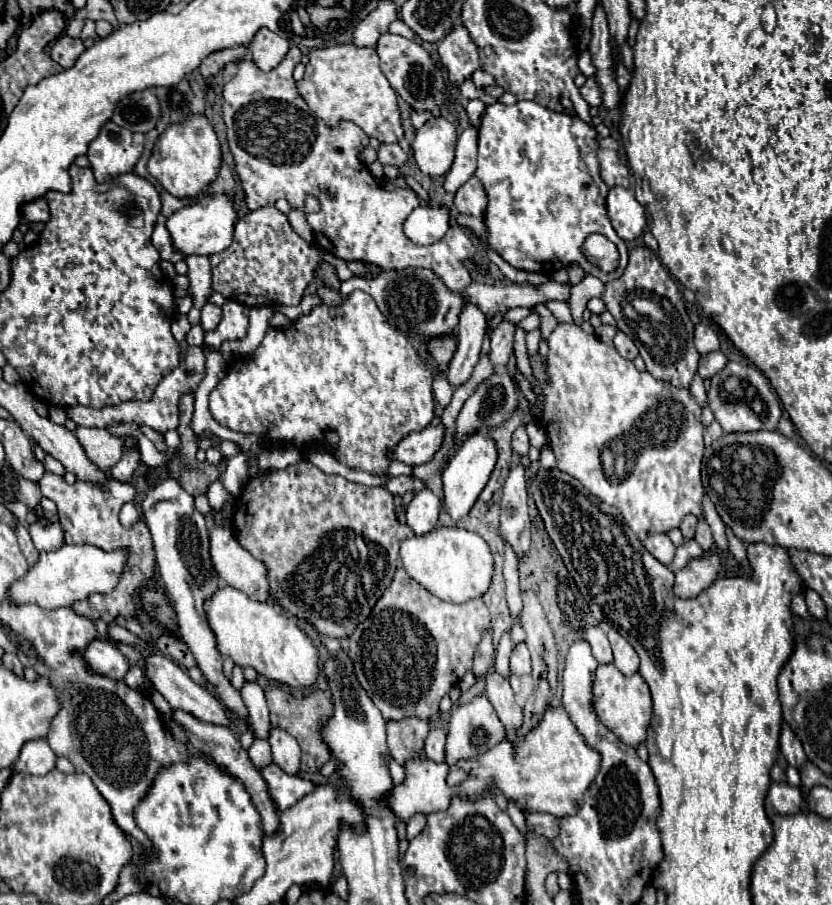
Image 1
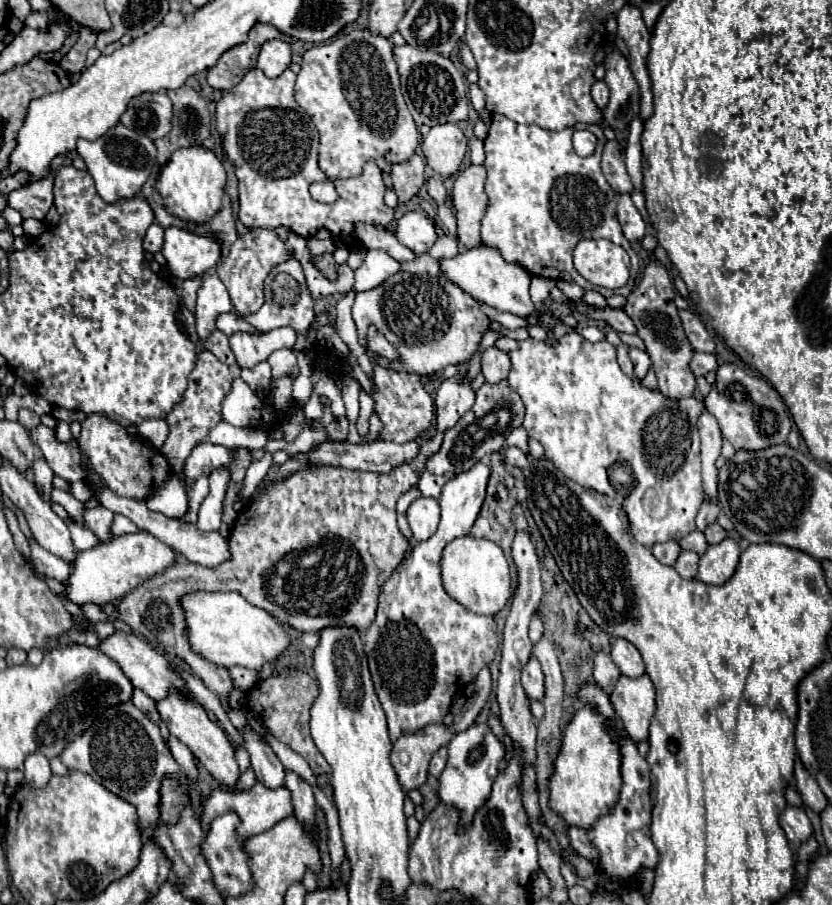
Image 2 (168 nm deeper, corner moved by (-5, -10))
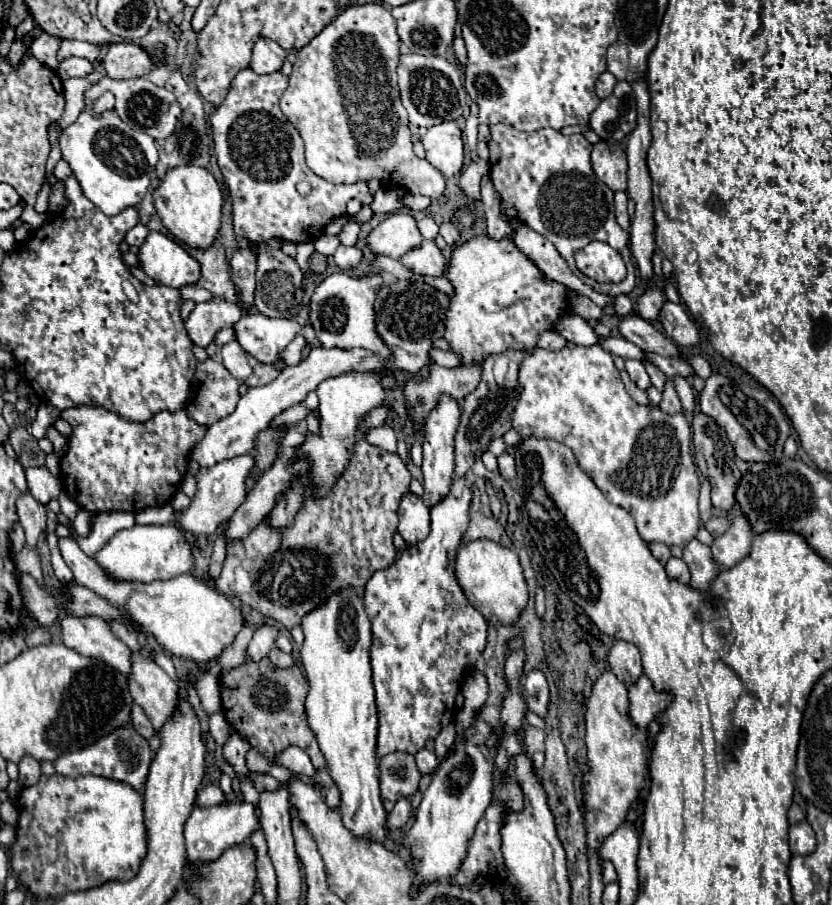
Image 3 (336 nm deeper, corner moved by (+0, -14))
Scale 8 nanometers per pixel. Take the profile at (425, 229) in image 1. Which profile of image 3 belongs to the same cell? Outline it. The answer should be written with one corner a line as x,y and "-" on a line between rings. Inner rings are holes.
395,212
367,234
367,246
375,254
401,258
405,252
419,248
421,232
407,212

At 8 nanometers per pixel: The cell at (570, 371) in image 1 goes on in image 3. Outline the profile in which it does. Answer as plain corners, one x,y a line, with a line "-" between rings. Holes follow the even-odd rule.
565,346
563,350
559,352
549,352
549,350
543,350
543,348
531,348
529,350
531,356
525,358
525,362
521,364
521,386
523,386
523,392
519,396
519,402
515,406
515,412
513,412
513,428
523,436
537,436
537,438
553,438
553,440
559,440
563,444
567,444
573,452
575,452
575,458
579,462
579,466
591,476
591,480
597,484
597,488
603,492
607,492
607,498
625,508
627,512
633,514
635,522
637,522
637,530
639,530
639,536
645,540
645,542
663,542
667,546
685,546
699,530
699,512
697,512
697,498
699,498
699,488
701,482
697,482
697,470
695,470
695,462
693,462
693,454
691,454
691,428
689,428
689,422
683,414
665,414
661,412
657,406
639,406
631,400
631,396
625,392
625,386
621,384
621,376
619,376
619,370
615,368
613,364
613,358
609,352
605,352
601,346

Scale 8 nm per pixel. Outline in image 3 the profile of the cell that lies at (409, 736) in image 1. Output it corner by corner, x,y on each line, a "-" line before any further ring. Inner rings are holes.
393,752
379,758
379,784
381,798
397,802
399,798
413,796
419,788
421,774
415,758
405,752

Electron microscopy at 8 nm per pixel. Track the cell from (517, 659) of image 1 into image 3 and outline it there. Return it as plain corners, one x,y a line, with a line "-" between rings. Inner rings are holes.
531,670
525,676
525,704
529,710
533,710
537,716
545,716
547,714
547,706
549,706
549,684
547,678
541,670

